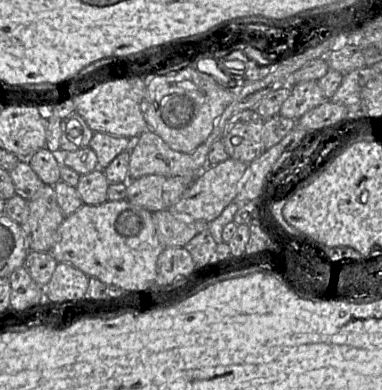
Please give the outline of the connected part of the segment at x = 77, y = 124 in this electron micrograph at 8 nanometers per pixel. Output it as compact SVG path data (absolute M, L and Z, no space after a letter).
M76 111L62 118L60 123L61 152L71 152L88 147L93 134L93 130Z

